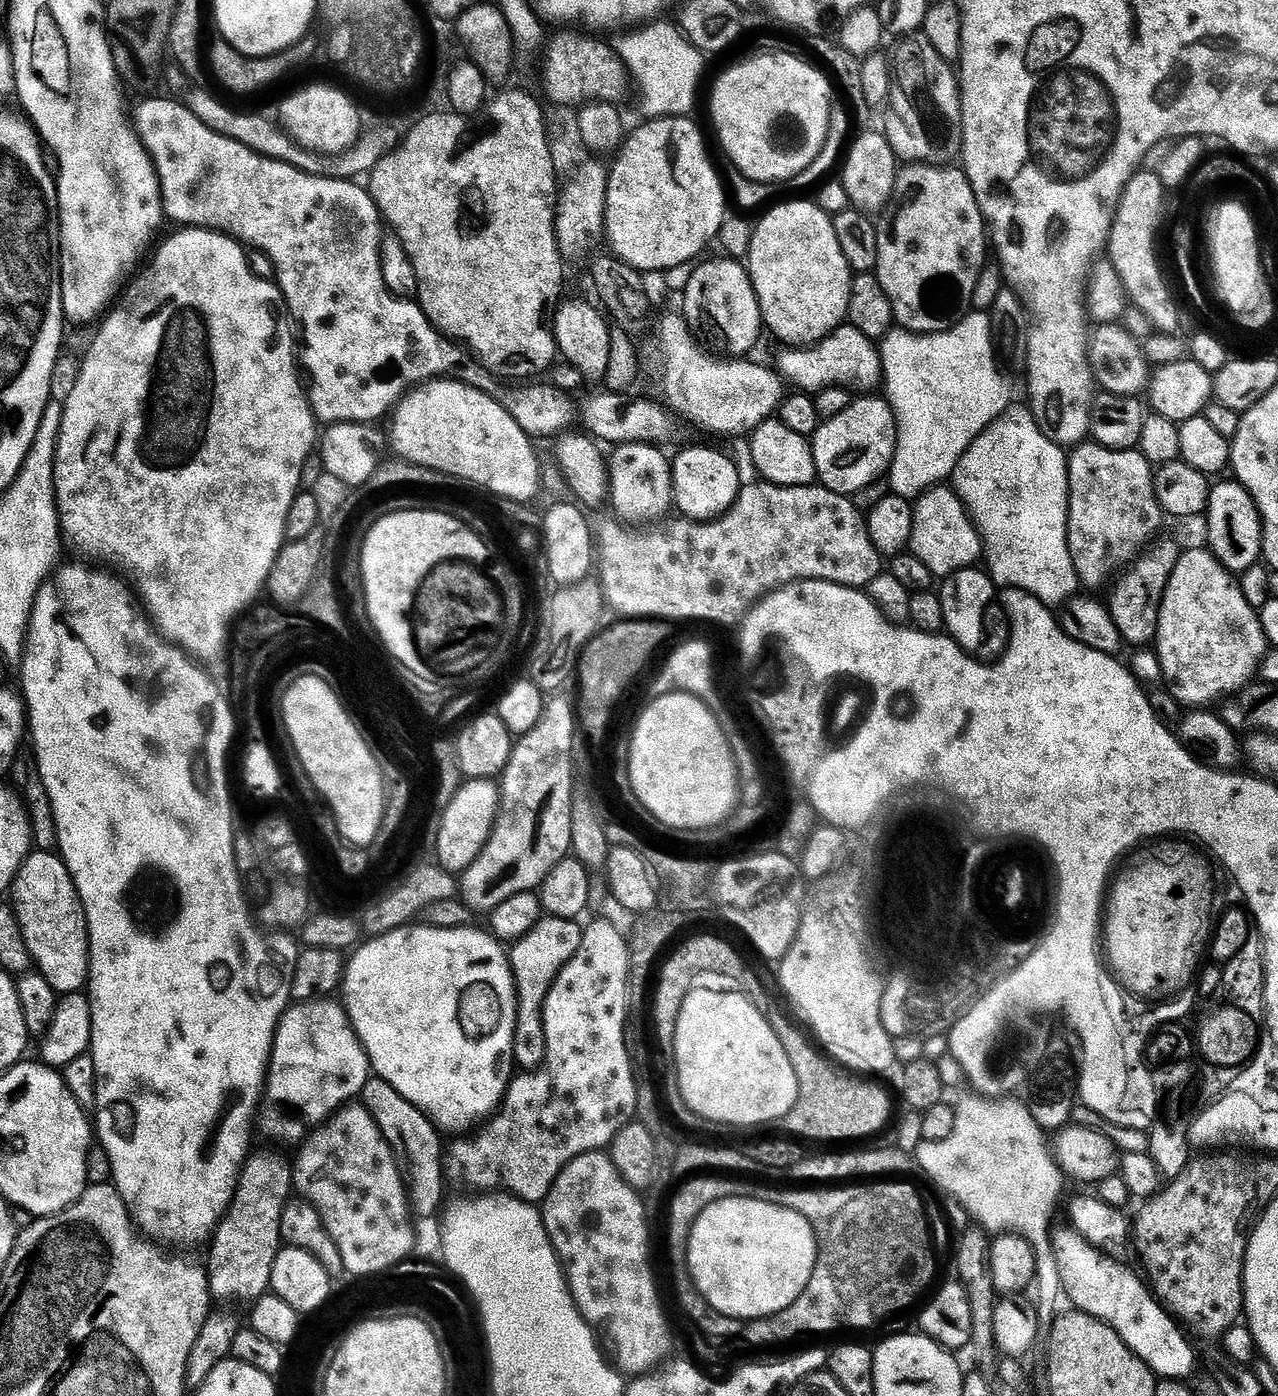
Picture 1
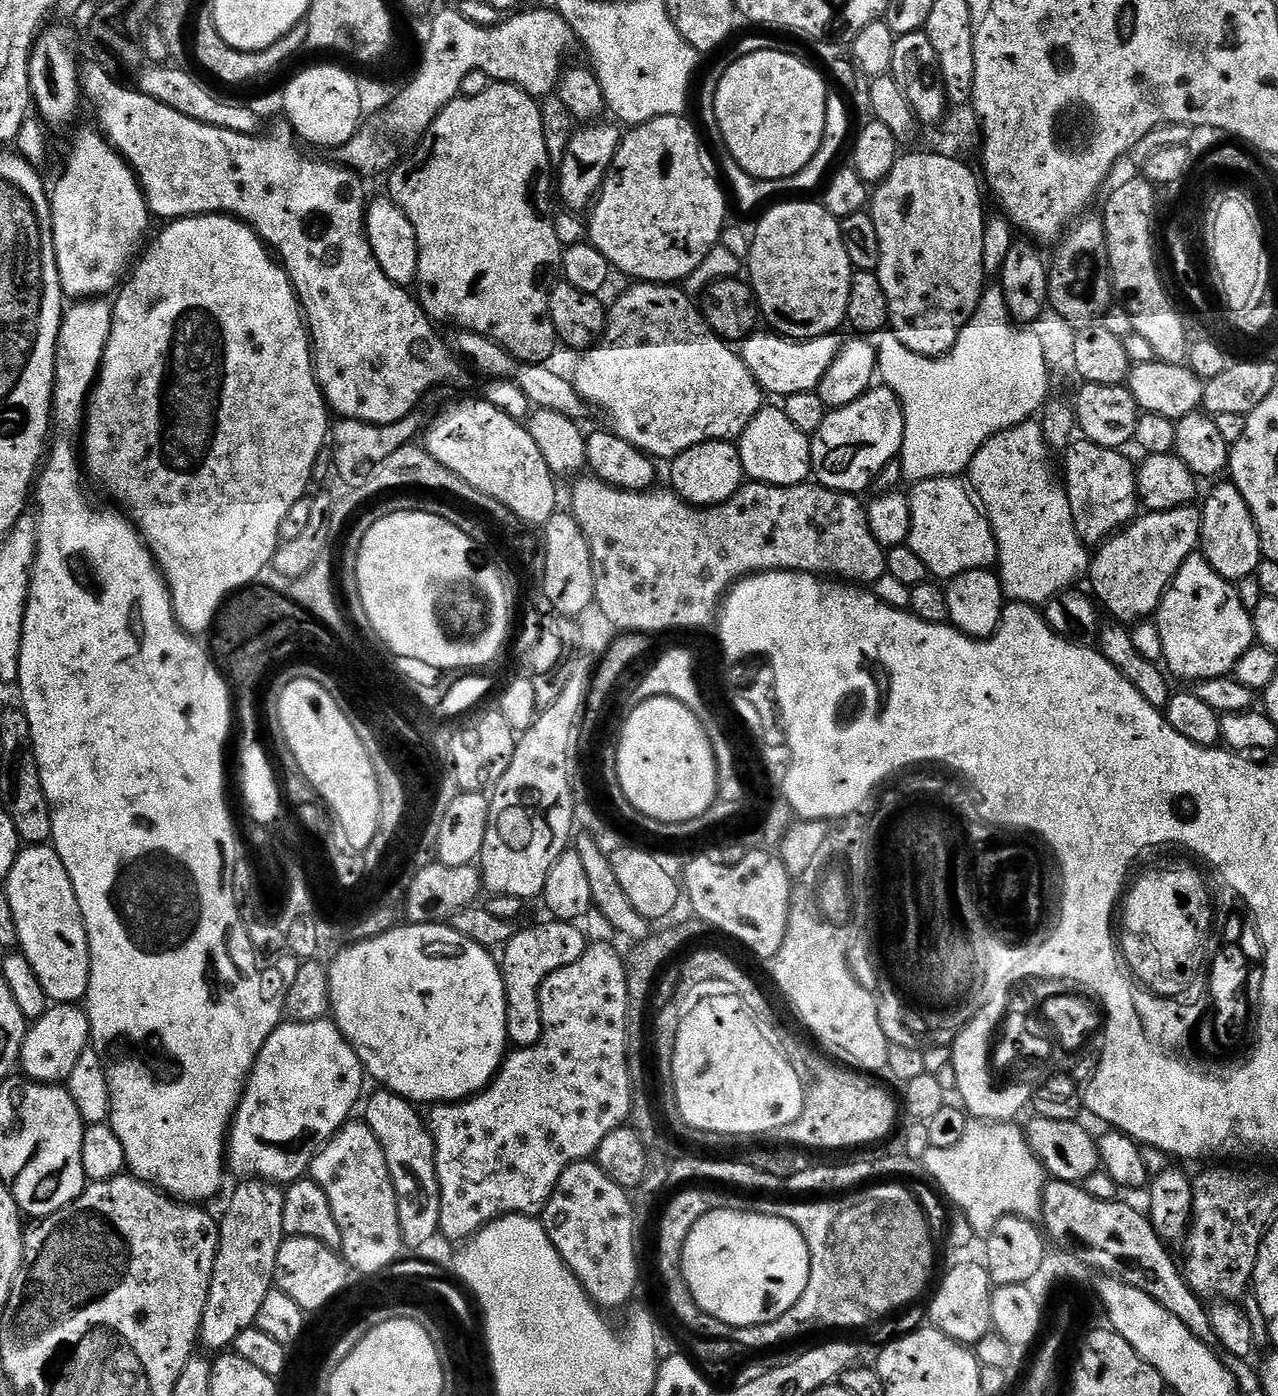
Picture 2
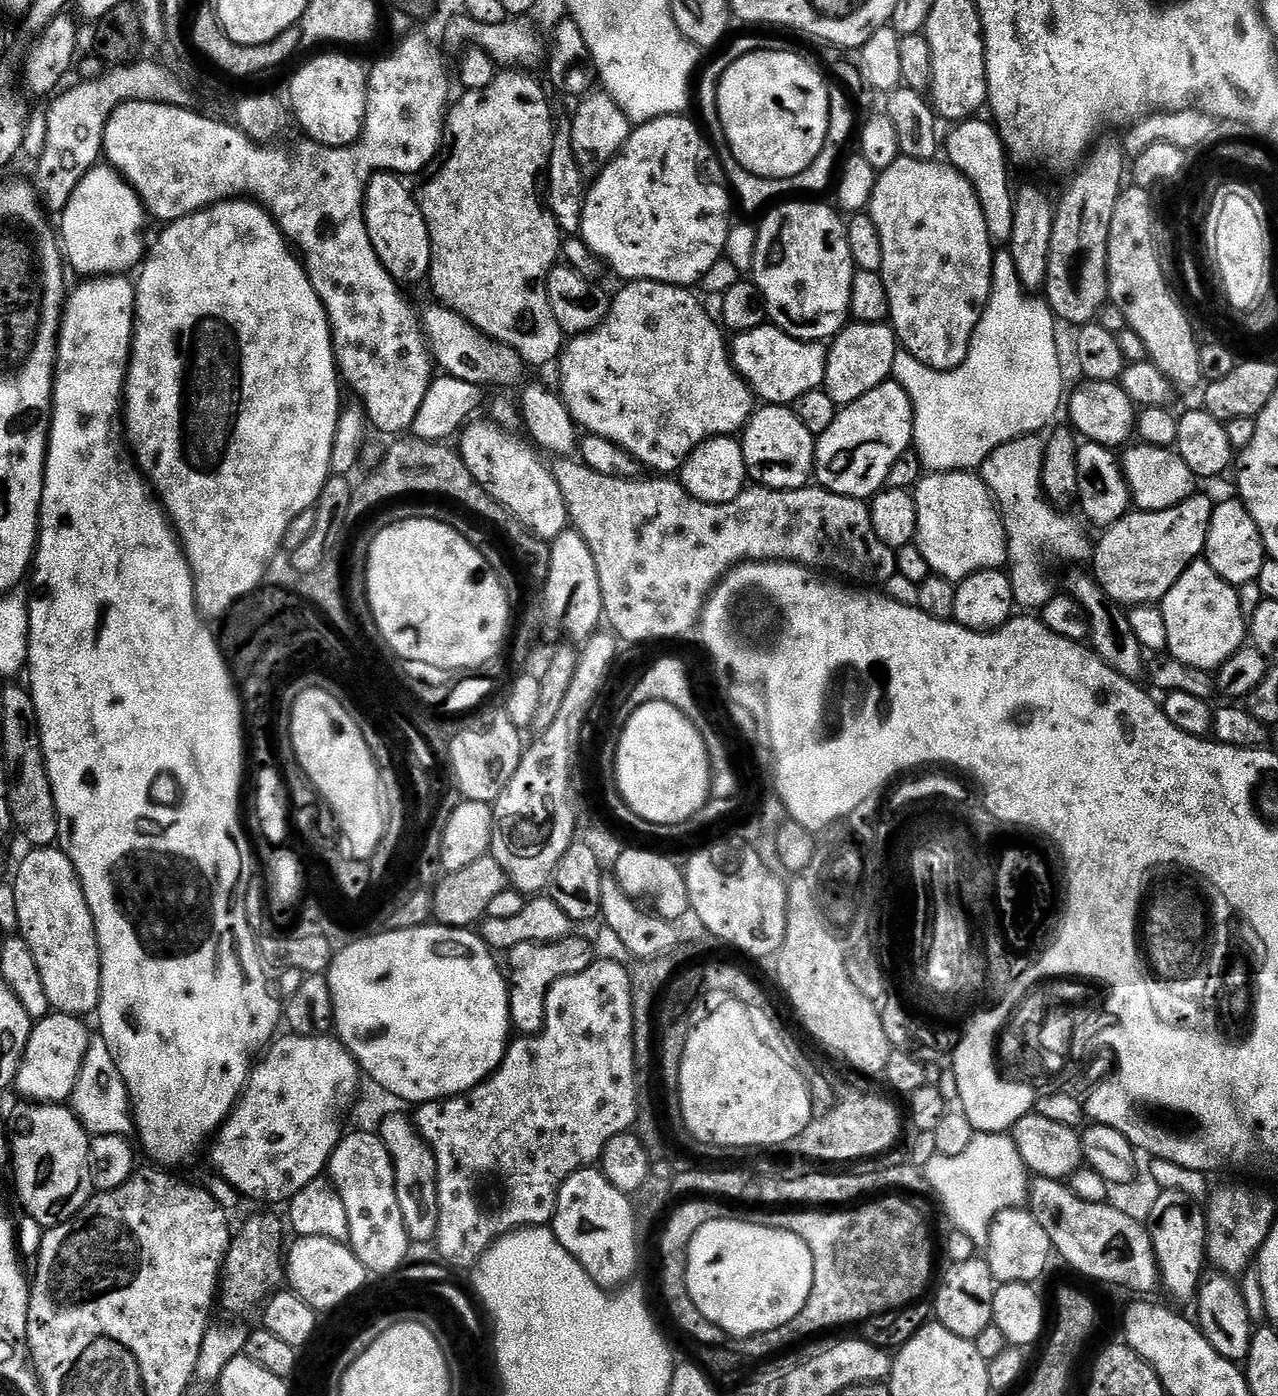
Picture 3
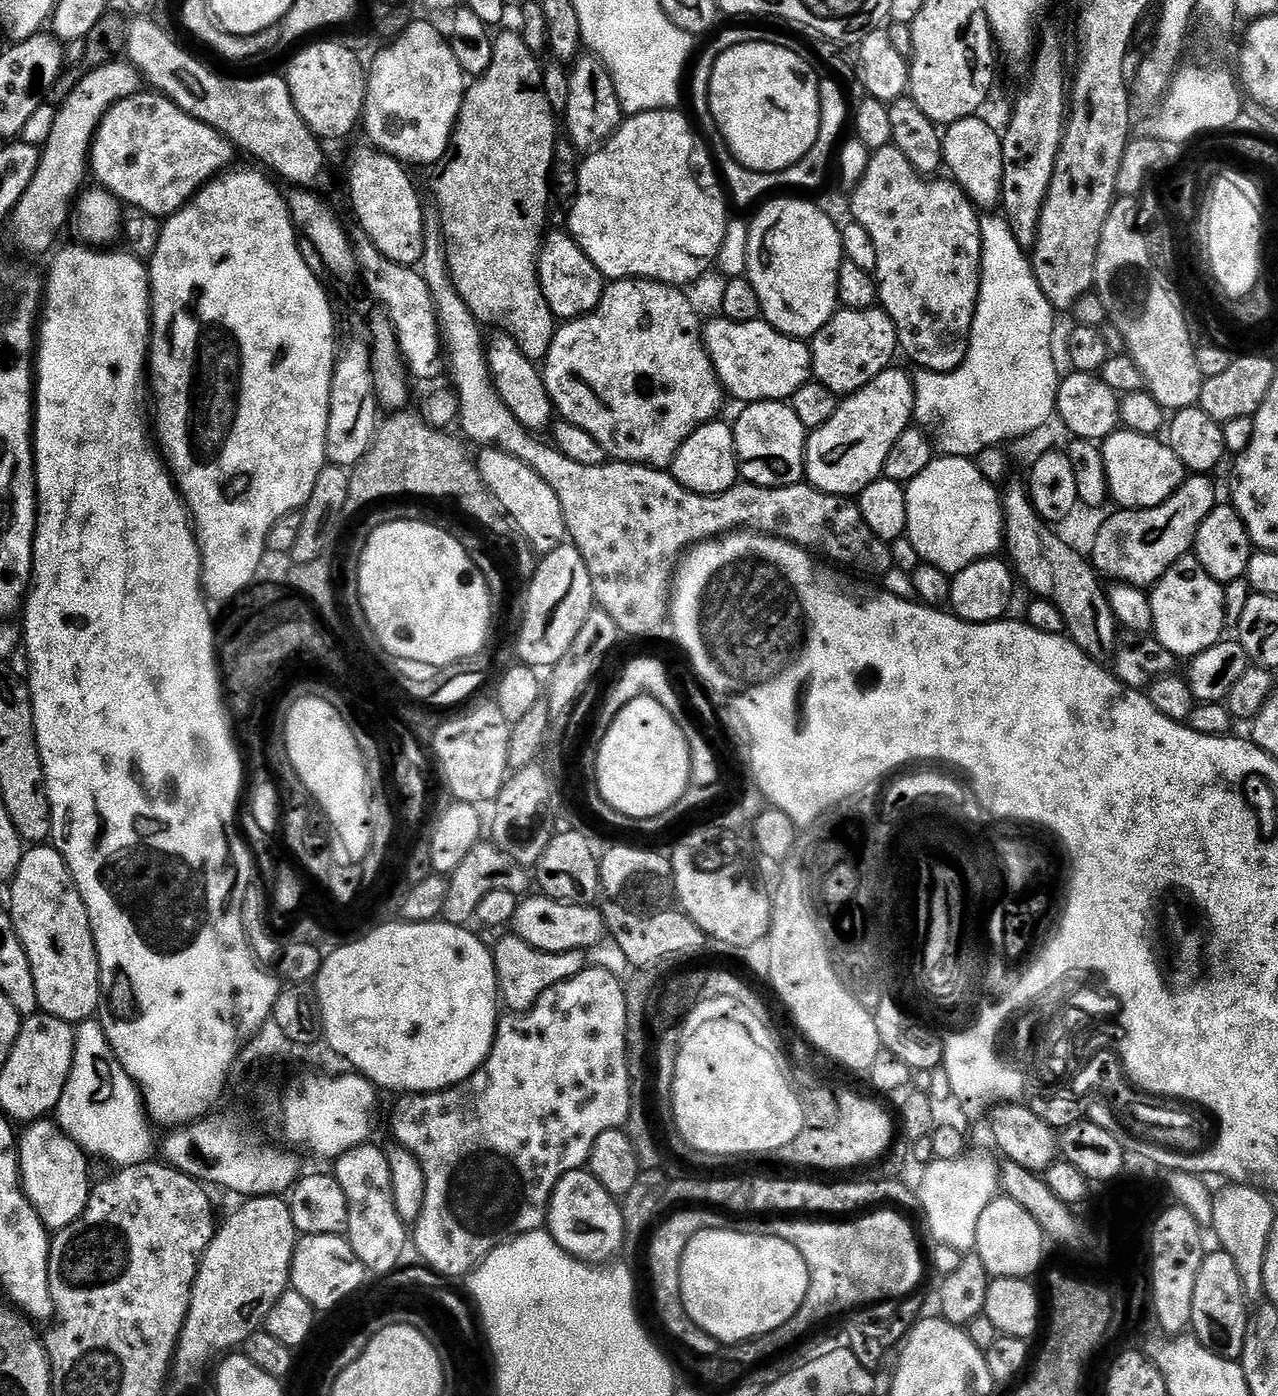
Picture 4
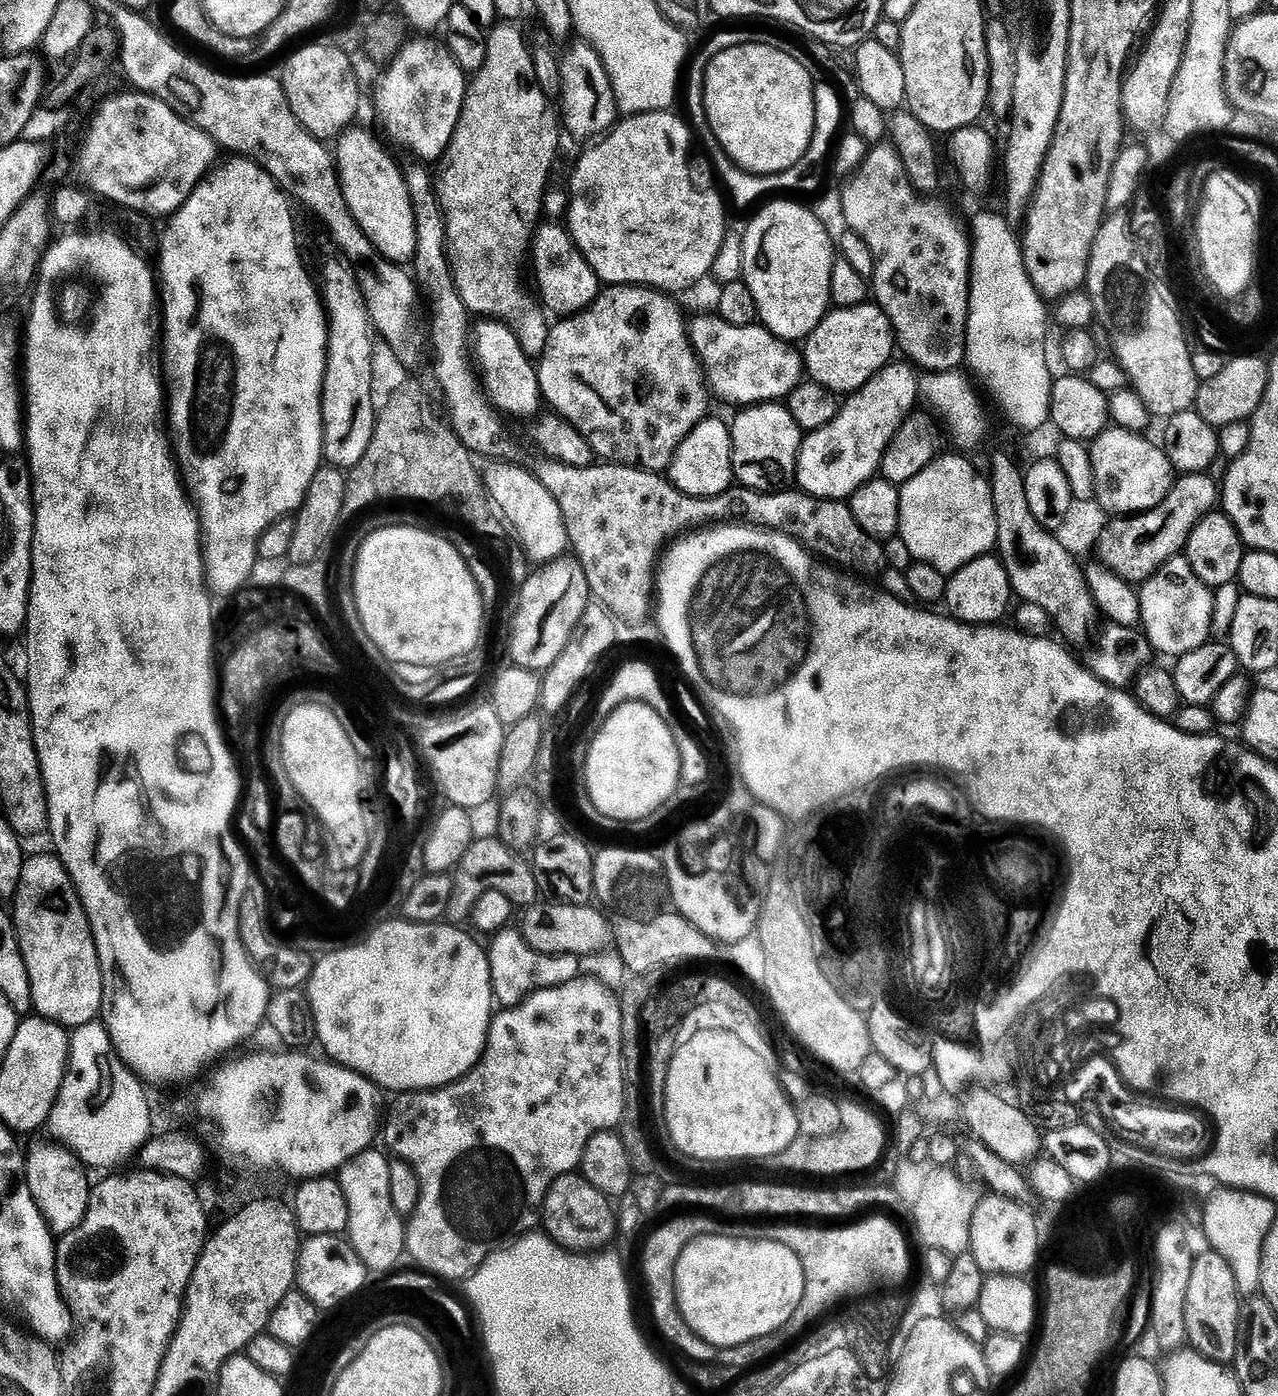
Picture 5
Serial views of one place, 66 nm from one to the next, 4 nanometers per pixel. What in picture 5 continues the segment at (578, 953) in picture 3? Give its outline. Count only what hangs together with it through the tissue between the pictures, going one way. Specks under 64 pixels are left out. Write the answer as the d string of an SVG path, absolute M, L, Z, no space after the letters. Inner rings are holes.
M507 926L491 937L492 945L487 945L488 965L492 979L492 995L501 1009L513 1008L544 988L557 988L577 979L580 973L579 956L551 956L531 947L523 931L515 932Z

